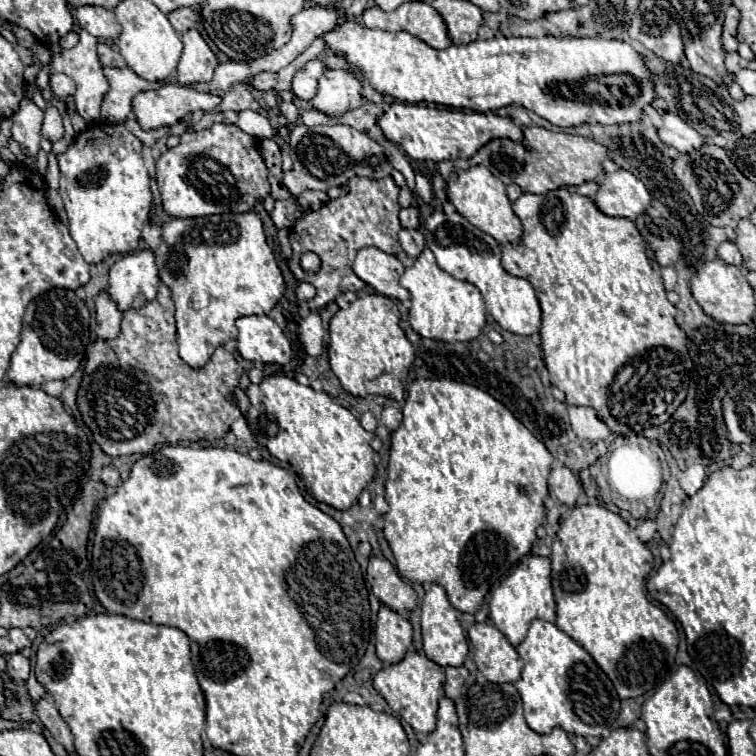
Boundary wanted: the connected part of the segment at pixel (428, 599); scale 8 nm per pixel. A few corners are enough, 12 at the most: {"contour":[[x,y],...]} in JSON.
{"contour":[[430,584],[422,600],[424,654],[462,666],[468,638],[446,590]]}

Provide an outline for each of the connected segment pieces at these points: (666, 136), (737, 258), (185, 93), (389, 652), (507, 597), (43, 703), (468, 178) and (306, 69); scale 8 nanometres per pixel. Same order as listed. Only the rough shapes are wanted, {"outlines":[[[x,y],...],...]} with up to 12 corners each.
{"outlines":[[[662,114],[658,136],[678,152],[698,150],[706,138],[678,114]],[[734,242],[718,248],[718,258],[726,264],[742,266],[742,254]],[[180,84],[132,100],[144,130],[172,126],[186,114],[212,112],[218,94]],[[388,606],[376,622],[376,654],[386,664],[404,658],[412,624]],[[528,554],[490,596],[490,620],[518,646],[556,620],[550,558]],[[52,698],[36,704],[44,728],[74,752],[72,732],[62,720]],[[486,166],[454,168],[448,200],[500,244],[522,222]],[[320,60],[304,64],[292,80],[300,100],[312,100],[326,66]]]}

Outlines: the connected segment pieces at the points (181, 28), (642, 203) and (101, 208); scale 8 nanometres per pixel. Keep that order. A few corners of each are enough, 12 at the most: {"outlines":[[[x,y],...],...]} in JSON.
{"outlines":[[[178,8],[168,14],[176,32],[196,26],[194,8]],[[628,170],[606,172],[596,194],[608,216],[634,220],[650,192]],[[92,122],[60,164],[86,262],[138,248],[152,192],[142,142]]]}

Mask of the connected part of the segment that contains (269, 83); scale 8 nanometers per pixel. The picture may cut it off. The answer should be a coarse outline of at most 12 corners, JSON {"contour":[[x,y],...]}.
{"contour":[[264,72],[250,84],[260,92],[276,88],[278,76]]}

